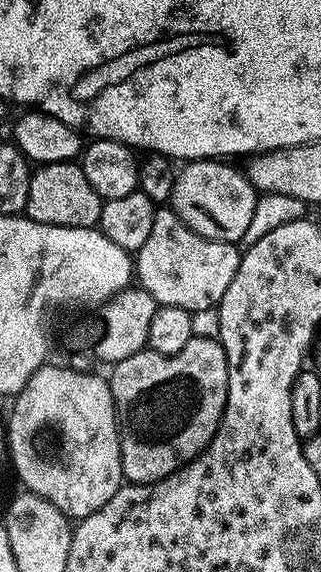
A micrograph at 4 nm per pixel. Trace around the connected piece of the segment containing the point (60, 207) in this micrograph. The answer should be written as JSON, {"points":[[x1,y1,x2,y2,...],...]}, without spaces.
{"points":[[64,161,32,170,24,216,30,217,35,223,44,225,92,229,101,220,102,204,102,199,95,191,95,187,87,183,87,175,83,175,80,164]]}

